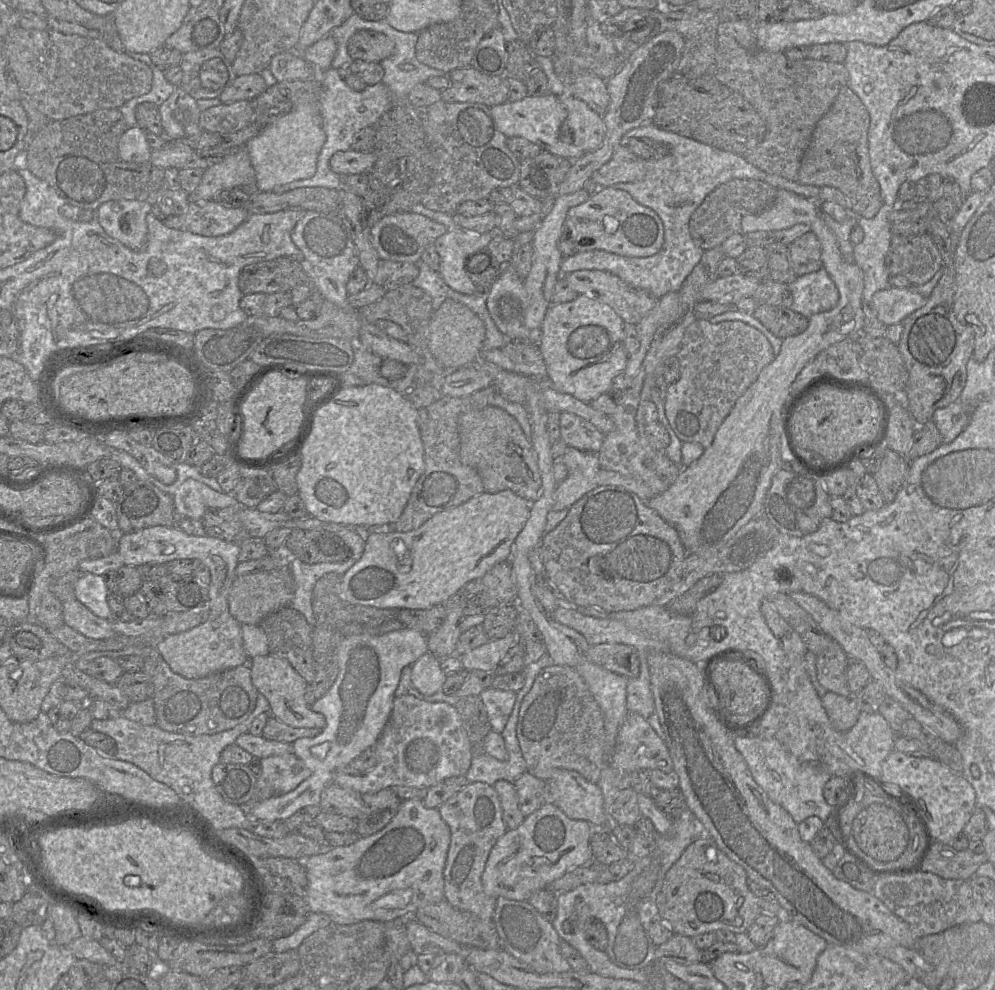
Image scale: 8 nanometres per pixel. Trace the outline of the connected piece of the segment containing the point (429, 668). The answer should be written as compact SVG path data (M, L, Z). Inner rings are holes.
M432 653L423 654L412 664L411 681L424 695L433 695L442 689L446 676L440 660Z

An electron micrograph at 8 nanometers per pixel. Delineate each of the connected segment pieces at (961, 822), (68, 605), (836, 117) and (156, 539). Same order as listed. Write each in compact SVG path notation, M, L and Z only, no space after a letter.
M893 750L883 762L882 776L878 776L877 778L883 784L897 785L903 791L911 794L917 801L927 829L935 841L943 844L953 842L963 832L965 825L978 807L976 792L963 774L953 772L948 766L936 760L934 757L915 757Z
M76 599L62 602L64 624L85 637L101 640L116 636L111 621L96 616Z
M843 86L827 113L817 122L810 143L801 161L798 182L811 186L830 186L841 191L851 202L857 216L872 218L882 206L879 183L870 164L868 148L869 113L860 98L847 86Z
M158 525L118 534L117 552L125 566L168 564L173 560L191 558L200 560L210 570L207 620L190 630L168 635L156 643L157 651L171 670L187 679L202 678L250 661L244 649L241 624L231 615L228 604L231 587L237 577L240 544L211 536L190 535L175 526Z

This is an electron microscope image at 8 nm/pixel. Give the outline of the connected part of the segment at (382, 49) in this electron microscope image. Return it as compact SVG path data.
M359 30L349 39L347 49L353 60L380 63L394 53L394 45L383 33Z

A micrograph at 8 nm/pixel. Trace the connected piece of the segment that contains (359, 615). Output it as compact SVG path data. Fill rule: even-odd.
M331 572L321 577L315 584L312 595L312 609L315 624L312 627L313 659L315 664L314 680L307 685L305 700L312 705L321 698L333 685L338 673L337 648L346 637L368 633L386 621L399 620L397 608L378 608L360 604L352 604L340 598L340 585L343 575Z

